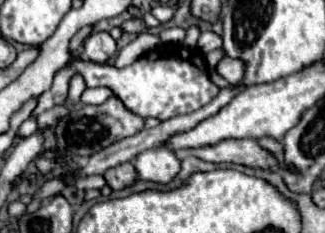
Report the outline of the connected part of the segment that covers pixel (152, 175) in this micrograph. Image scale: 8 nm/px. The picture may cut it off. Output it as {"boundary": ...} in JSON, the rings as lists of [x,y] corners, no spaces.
{"boundary":[[[155,147],[133,159],[137,175],[153,183],[169,183],[179,173],[179,159],[167,147]]]}

